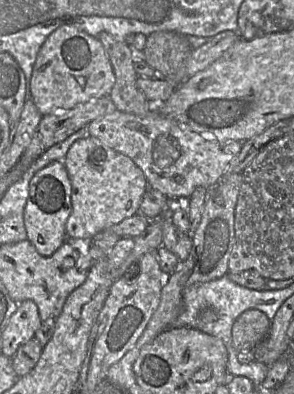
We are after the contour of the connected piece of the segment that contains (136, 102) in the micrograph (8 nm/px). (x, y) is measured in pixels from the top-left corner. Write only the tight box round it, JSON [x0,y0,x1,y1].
[97,32,150,116]

